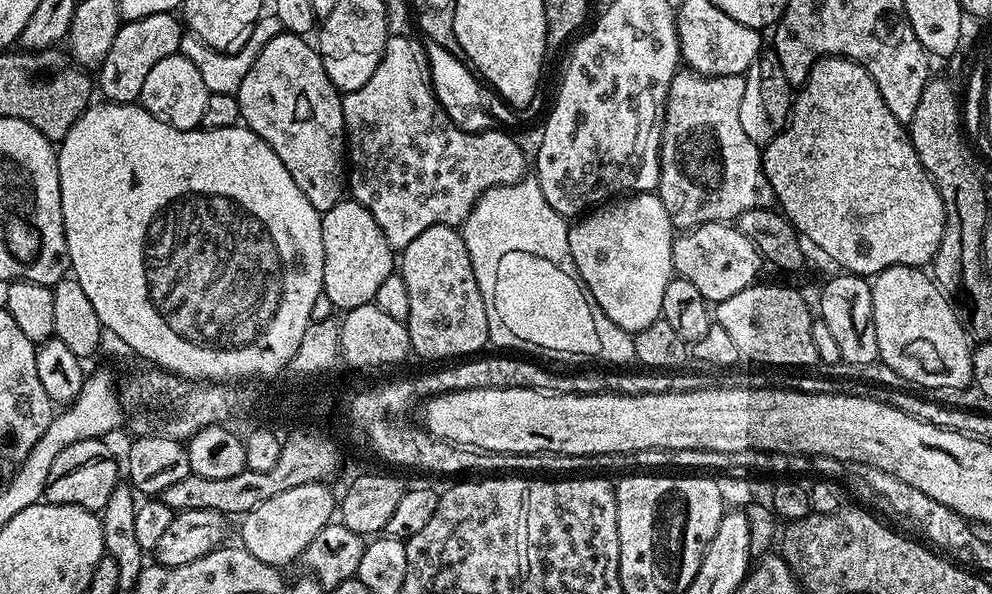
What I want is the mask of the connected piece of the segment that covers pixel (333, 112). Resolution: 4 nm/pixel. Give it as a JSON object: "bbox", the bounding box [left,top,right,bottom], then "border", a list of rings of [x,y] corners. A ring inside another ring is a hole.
{"bbox":[234,30,346,214],"border":[[[283,30],[277,33],[277,36],[269,35],[258,58],[254,58],[254,66],[246,70],[246,78],[242,78],[242,86],[234,94],[240,104],[240,119],[251,132],[268,143],[278,158],[282,158],[286,170],[290,170],[290,178],[298,182],[298,190],[306,194],[314,210],[323,214],[346,196],[346,133],[340,105],[342,96],[330,82],[319,51],[313,45],[311,48],[305,37]]]}

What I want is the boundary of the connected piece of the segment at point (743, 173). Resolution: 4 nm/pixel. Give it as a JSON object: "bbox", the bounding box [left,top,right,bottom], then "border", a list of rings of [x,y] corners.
{"bbox":[658,66,773,230],"border":[[[687,66],[681,67],[674,74],[674,78],[670,82],[668,97],[664,103],[664,125],[660,135],[660,187],[658,189],[658,195],[662,198],[662,206],[666,206],[666,214],[670,214],[672,219],[673,229],[687,230],[703,224],[732,222],[746,210],[767,208],[773,203],[772,187],[764,173],[764,157],[761,145],[754,143],[750,138],[746,138],[746,130],[742,130],[742,118],[740,117],[742,94],[746,94],[744,76],[703,76]]]}

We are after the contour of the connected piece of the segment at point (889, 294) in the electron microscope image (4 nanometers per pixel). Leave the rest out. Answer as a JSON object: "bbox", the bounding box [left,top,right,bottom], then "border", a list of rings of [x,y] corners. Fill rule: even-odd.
{"bbox":[871,264,973,388],"border":[[[895,264],[877,272],[871,286],[881,365],[924,388],[964,388],[973,383],[970,337],[951,299],[927,271]]]}

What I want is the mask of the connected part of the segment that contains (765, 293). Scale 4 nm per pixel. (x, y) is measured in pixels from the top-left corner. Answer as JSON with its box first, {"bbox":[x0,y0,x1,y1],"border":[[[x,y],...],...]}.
{"bbox":[714,282,817,370],"border":[[[753,282],[746,290],[719,301],[714,308],[715,323],[730,334],[745,361],[757,360],[760,366],[793,364],[796,370],[803,369],[800,368],[803,364],[815,365],[817,359],[812,337],[814,316],[808,313],[807,302],[792,288],[760,283]]]}

